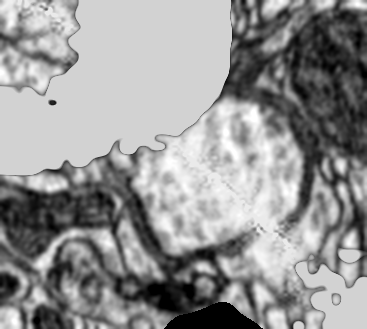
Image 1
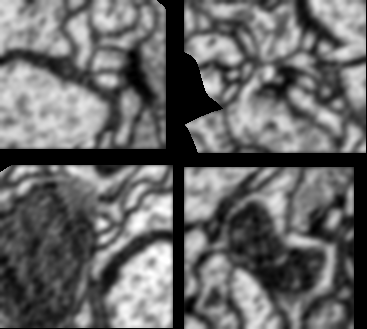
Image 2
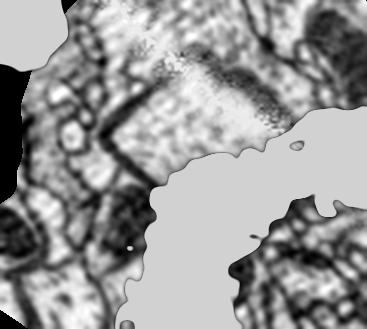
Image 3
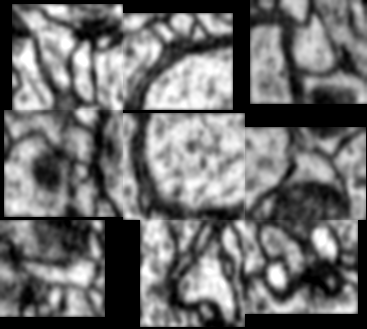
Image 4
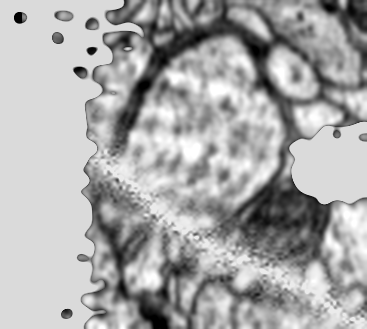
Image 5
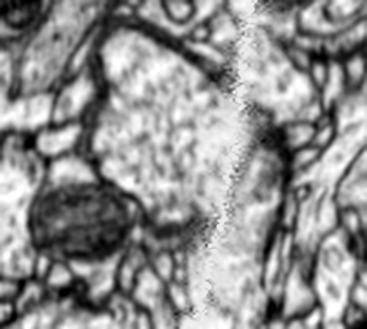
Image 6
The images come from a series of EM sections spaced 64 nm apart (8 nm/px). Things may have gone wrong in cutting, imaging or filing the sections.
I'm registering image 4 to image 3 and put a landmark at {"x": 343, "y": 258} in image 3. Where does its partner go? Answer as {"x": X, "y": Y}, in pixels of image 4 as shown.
{"x": 227, "y": 291}

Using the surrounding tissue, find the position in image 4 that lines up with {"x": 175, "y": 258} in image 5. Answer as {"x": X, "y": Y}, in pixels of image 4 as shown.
{"x": 237, "y": 256}

